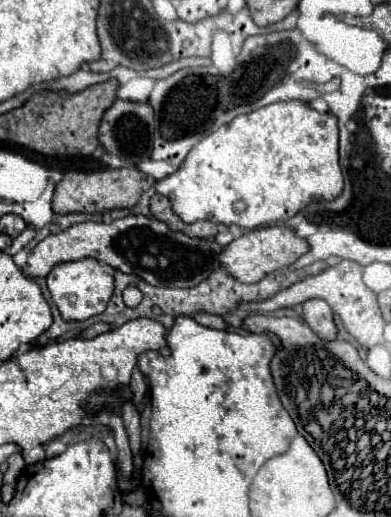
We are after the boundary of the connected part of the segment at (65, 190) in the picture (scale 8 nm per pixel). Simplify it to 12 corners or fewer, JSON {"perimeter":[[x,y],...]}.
{"perimeter":[[136,167],[68,171],[52,209],[130,209],[154,179]]}

